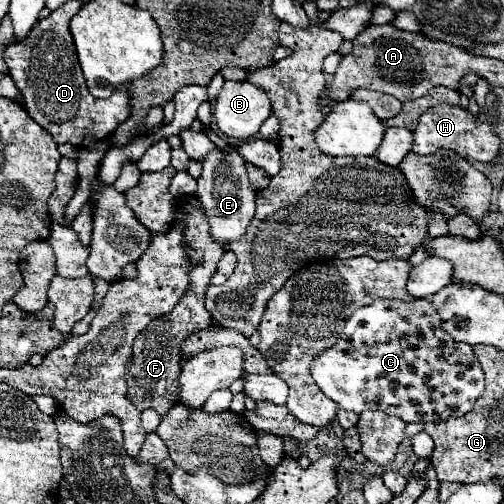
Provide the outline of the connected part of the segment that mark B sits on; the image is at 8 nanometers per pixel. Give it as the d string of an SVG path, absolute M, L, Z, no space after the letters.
M225 81L215 99L215 121L233 139L251 139L269 117L269 97L249 81Z

